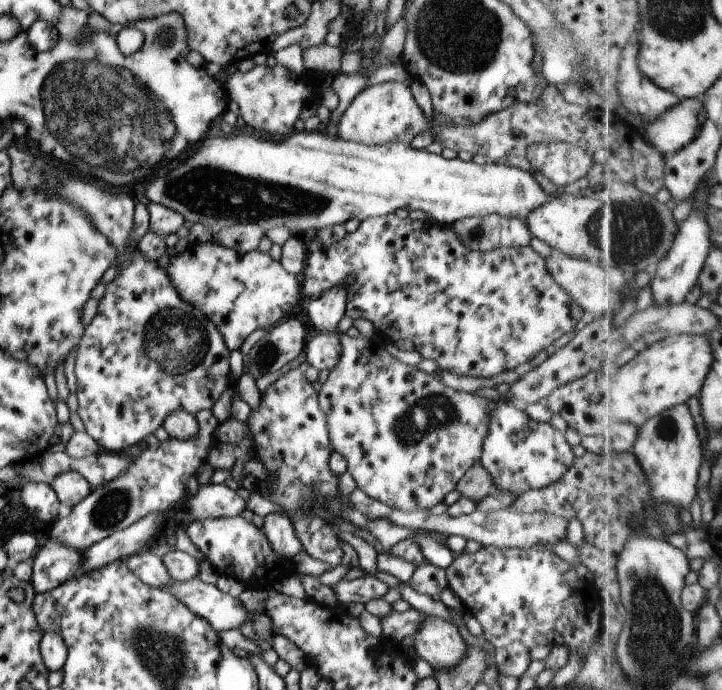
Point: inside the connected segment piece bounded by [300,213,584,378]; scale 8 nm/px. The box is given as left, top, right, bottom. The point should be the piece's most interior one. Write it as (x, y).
(474, 313)

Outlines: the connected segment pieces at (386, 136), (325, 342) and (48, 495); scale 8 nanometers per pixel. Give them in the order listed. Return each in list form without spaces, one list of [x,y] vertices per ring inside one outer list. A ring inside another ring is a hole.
[[[398,82],[376,84],[363,89],[348,106],[337,122],[336,136],[343,140],[352,140],[366,145],[404,142],[411,144],[420,132],[430,132],[430,124],[425,114],[414,100],[409,86]]]
[[[320,333],[306,340],[302,353],[305,366],[312,366],[321,372],[323,370],[330,371],[338,364],[342,346],[335,334]]]
[[[28,482],[21,486],[20,498],[24,506],[36,513],[40,520],[51,524],[58,520],[60,502],[50,485]]]

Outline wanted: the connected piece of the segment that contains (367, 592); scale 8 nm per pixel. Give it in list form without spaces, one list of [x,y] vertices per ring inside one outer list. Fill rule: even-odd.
[[[364,575],[356,580],[347,580],[345,577],[330,586],[338,598],[338,602],[345,607],[349,603],[366,604],[370,600],[383,598],[388,587],[377,577]]]

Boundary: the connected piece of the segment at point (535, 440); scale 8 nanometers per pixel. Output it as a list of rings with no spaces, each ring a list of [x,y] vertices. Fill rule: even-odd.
[[[507,399],[494,400],[492,406],[488,435],[484,438],[479,462],[490,472],[495,488],[521,496],[525,491],[555,484],[568,472],[579,451],[570,447],[565,434],[555,430],[550,423],[531,420],[525,411]]]

